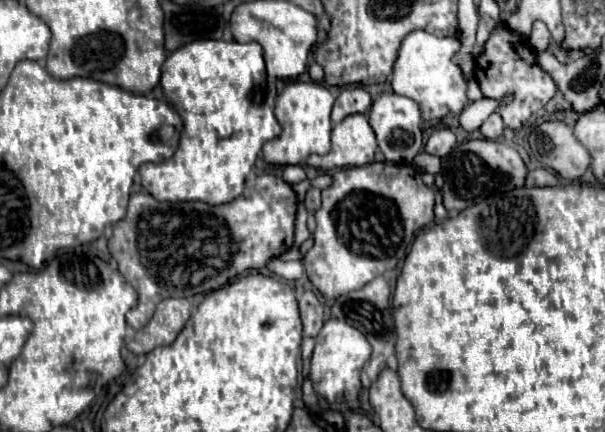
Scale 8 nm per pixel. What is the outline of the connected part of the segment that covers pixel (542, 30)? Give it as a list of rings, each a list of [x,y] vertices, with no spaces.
[[[535,22],[533,24],[533,32],[531,32],[531,46],[537,50],[537,52],[543,52],[547,50],[551,42],[551,36],[549,36],[549,30],[543,22]]]

